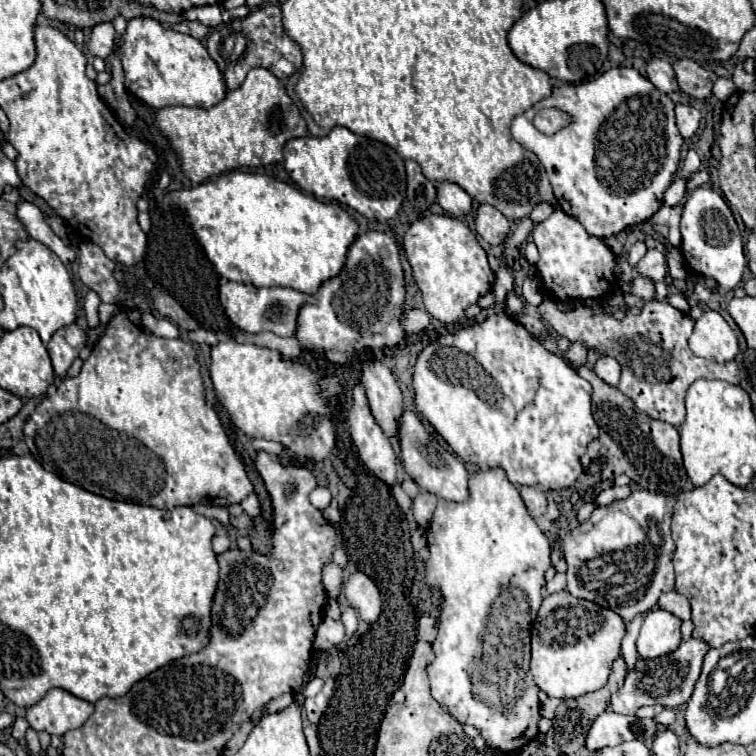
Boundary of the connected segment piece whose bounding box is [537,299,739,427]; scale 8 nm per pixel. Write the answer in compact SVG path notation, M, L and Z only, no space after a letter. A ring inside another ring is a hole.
M543 301L537 307L537 313L557 335L617 359L621 365L619 391L627 395L641 413L673 427L679 427L685 421L685 393L693 381L705 377L739 383L739 367L735 361L715 363L693 355L687 345L687 339L693 331L693 319L687 313L671 307L667 301L645 301L639 315L627 315L623 321L617 321L603 309L595 311L589 305L577 305L569 311L559 311L553 301Z

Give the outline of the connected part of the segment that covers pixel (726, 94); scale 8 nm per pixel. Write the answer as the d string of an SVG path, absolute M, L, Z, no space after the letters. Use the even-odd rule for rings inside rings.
M719 77L713 86L713 94L718 100L723 102L725 102L735 91L736 87L732 79L725 77Z

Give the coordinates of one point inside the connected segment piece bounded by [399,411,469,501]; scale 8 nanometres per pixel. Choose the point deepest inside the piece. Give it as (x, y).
(433, 468)

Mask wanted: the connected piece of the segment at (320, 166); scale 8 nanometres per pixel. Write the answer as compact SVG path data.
M335 127L325 137L299 137L283 147L284 168L291 180L317 199L339 201L367 219L391 219L405 199L403 159L387 145Z

